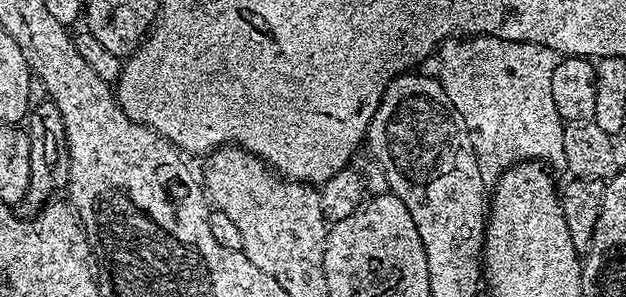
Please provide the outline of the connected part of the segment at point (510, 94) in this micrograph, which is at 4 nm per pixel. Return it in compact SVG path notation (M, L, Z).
M478 36L467 43L464 61L453 72L442 76L442 87L448 95L448 103L456 109L462 122L466 122L466 130L478 158L478 170L485 185L495 185L508 168L523 161L520 160L523 156L528 162L563 165L566 125L554 107L554 94L550 94L550 82L561 61L558 53L541 44L519 44L513 40L497 40L494 36Z

